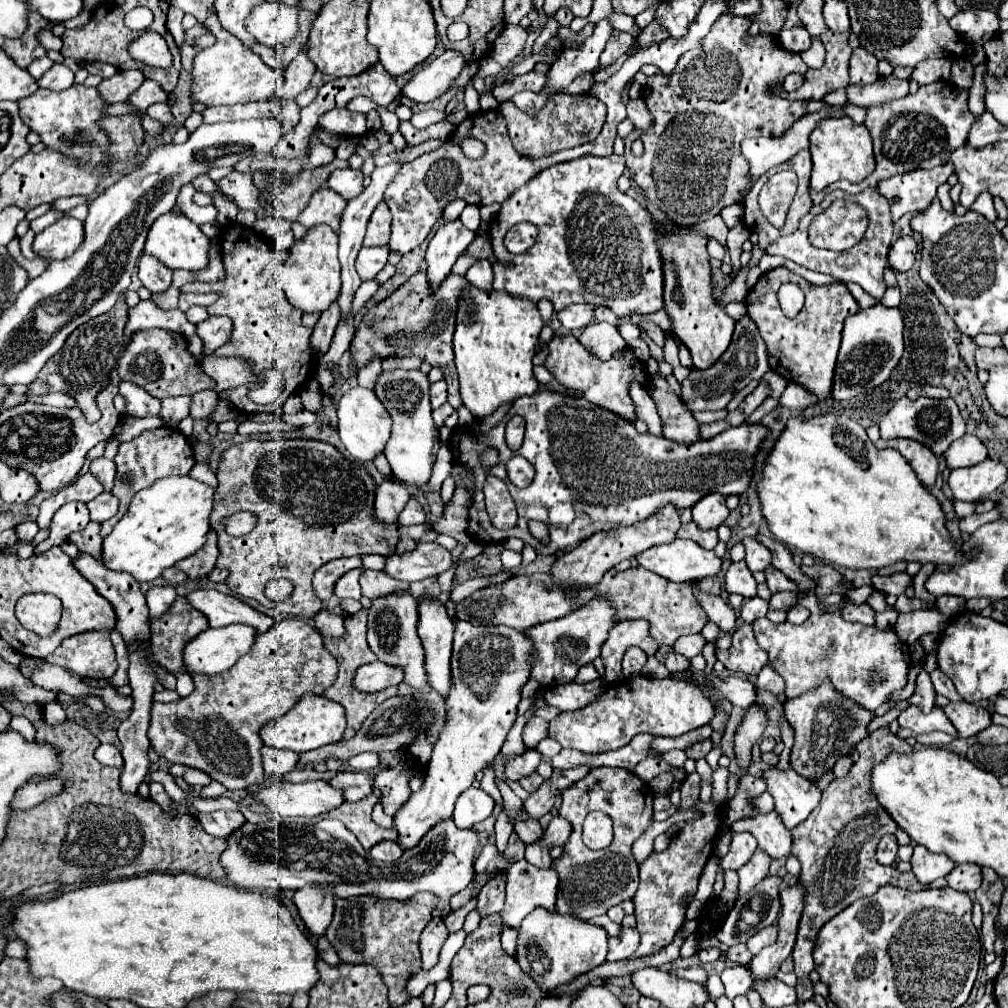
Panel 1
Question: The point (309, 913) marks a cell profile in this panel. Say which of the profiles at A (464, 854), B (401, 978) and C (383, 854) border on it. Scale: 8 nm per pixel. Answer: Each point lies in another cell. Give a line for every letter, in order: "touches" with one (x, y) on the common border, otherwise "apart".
A: touches (321, 885)
B: touches (332, 917)
C: apart

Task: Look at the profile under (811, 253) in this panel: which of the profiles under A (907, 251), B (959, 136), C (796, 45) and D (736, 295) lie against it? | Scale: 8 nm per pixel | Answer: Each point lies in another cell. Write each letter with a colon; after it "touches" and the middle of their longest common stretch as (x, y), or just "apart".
A: touches (887, 253)
B: touches (845, 193)
C: apart
D: apart

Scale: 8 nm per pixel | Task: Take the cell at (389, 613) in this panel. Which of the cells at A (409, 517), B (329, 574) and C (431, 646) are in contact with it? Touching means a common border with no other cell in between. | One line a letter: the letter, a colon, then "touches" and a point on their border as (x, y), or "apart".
A: apart
B: apart
C: touches (421, 645)

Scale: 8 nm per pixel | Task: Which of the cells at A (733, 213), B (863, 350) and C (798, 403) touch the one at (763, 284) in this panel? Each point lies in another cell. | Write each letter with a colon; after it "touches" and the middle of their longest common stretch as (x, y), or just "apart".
A: apart
B: touches (838, 351)
C: touches (803, 389)

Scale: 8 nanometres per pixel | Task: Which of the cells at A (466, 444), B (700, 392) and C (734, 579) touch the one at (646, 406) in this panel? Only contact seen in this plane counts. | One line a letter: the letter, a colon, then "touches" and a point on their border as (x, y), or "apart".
A: touches (654, 434)
B: apart
C: apart

